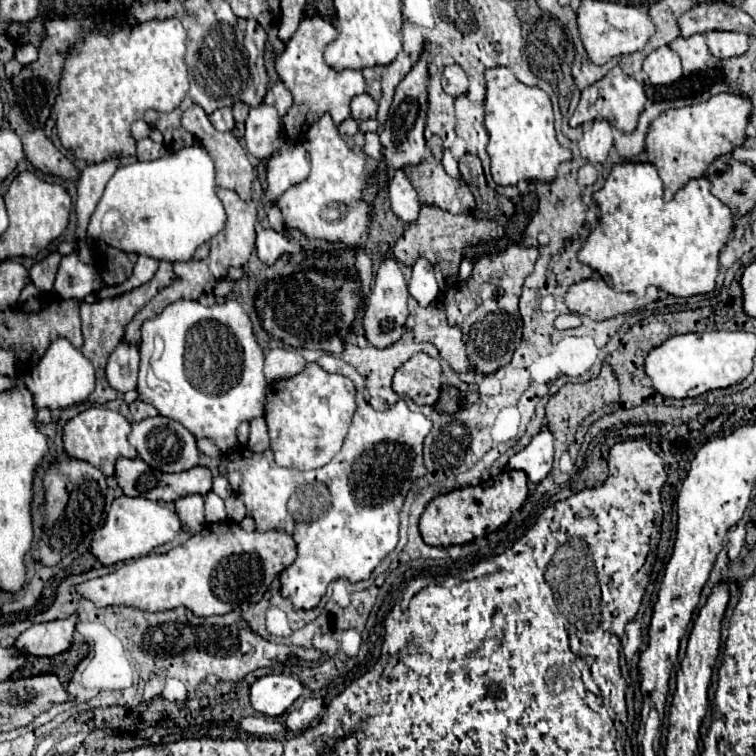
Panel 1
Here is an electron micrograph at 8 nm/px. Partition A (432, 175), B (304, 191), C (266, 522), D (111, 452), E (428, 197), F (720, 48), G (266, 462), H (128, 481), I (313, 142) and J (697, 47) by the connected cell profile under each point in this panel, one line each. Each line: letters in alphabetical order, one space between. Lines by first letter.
A E
B I
C G
D
F
H
J

